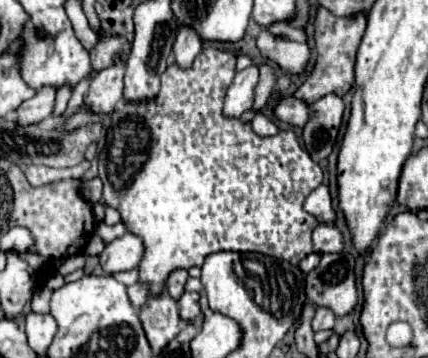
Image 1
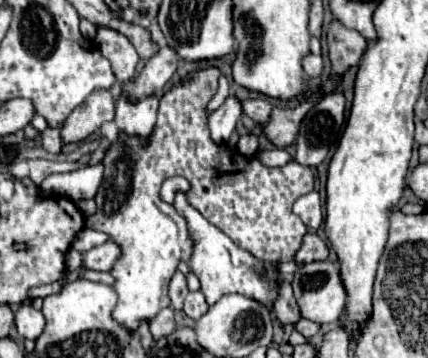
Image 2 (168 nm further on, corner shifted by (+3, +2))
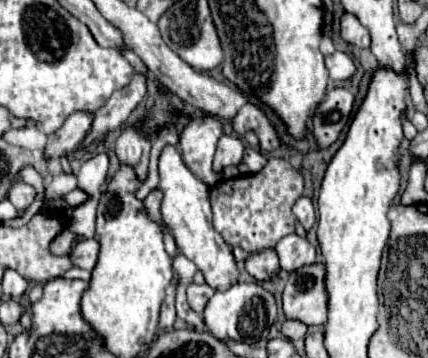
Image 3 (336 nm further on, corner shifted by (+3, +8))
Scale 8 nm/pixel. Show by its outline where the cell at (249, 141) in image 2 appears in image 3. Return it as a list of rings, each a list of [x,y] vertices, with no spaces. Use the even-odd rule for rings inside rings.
[[[222,136],[214,154],[214,170],[224,172],[228,166],[238,166],[244,156],[244,142],[238,136]]]

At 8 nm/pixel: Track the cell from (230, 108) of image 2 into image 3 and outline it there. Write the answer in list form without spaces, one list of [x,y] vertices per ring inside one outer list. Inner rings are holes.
[[[200,116],[194,118],[180,132],[180,140],[178,140],[186,168],[190,168],[190,172],[194,172],[194,176],[200,178],[204,184],[208,184],[210,188],[224,180],[222,174],[212,170],[212,158],[220,136],[222,136],[222,126],[218,118]]]

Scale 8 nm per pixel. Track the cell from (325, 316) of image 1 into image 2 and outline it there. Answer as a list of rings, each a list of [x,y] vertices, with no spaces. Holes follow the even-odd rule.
[[[302,318],[296,326],[294,326],[300,334],[304,334],[306,338],[310,338],[310,336],[314,336],[318,330],[320,330],[320,326],[316,324],[316,322],[310,322],[310,320],[306,320],[306,318]]]

